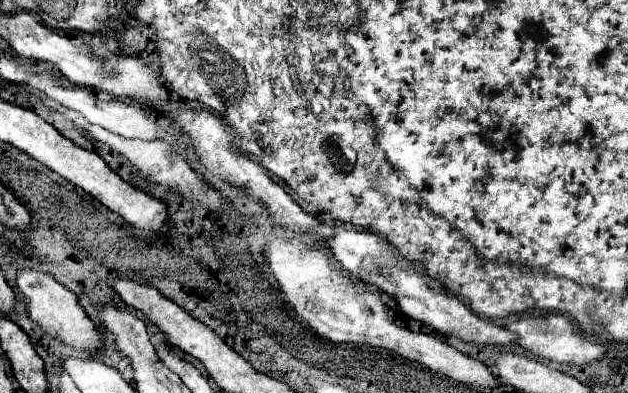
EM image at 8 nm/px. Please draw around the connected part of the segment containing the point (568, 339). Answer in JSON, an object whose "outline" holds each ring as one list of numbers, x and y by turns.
{"outline":[[546,315,542,319,518,319,516,323,506,325,506,329,516,331,516,335,518,335,516,343,520,347,524,347,526,351,530,351,538,357,544,357,548,361,566,363,566,365,590,365,590,363,604,359,604,355,606,355,604,345,592,343,590,339,574,333,574,325,564,315]]}

